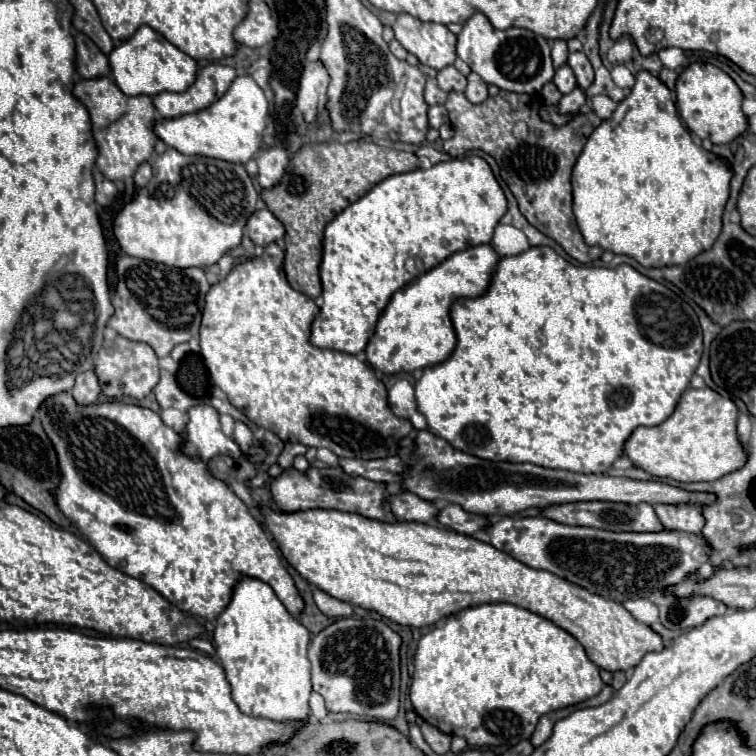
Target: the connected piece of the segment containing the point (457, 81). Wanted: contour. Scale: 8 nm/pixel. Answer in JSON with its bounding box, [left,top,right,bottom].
[436,66,466,92]

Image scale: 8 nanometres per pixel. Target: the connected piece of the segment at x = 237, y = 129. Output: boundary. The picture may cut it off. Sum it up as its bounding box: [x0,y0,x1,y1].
[154,76,268,164]

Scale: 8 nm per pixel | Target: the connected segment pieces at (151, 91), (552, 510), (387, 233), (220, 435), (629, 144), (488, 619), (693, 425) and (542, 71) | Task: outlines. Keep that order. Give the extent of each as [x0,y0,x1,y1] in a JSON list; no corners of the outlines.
[[108,26,198,96],[544,502,664,532],[312,156,506,354],[182,406,242,462],[572,72,732,268],[410,604,604,748],[624,388,748,482],[456,12,554,92]]

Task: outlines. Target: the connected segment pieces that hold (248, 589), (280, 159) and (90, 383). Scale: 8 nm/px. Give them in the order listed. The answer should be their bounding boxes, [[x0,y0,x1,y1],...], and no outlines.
[[214,576,312,722],[256,148,288,190],[72,368,102,404]]

